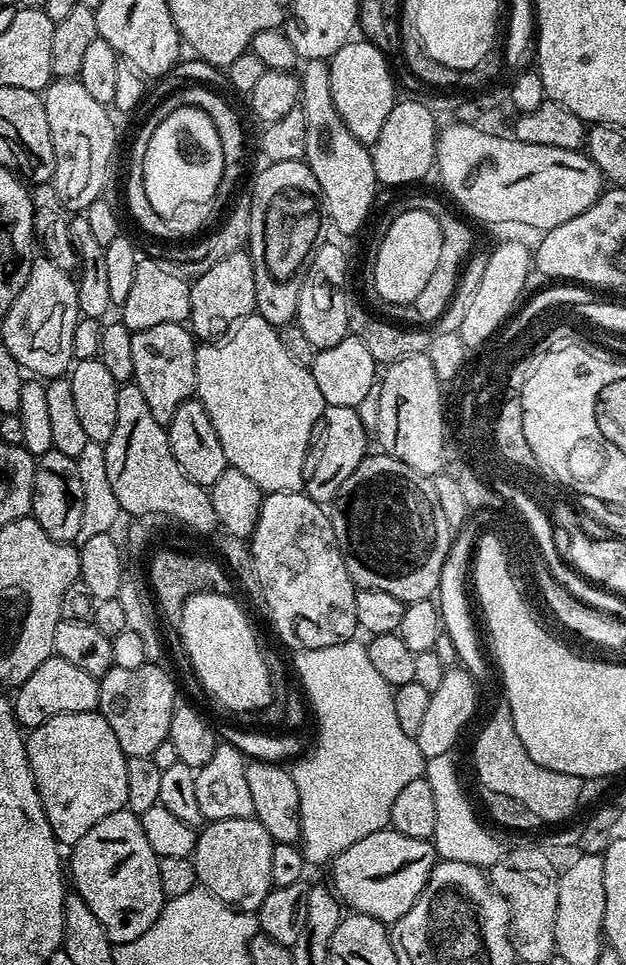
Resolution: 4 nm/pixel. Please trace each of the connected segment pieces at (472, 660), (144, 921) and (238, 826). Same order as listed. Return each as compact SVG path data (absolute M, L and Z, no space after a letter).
M486 507L473 509L463 526L457 529L451 548L442 566L442 574L439 575L436 602L440 610L441 625L443 631L450 634L450 640L454 644L457 661L465 668L477 683L484 683L490 676L491 661L487 660L478 640L478 634L474 626L474 618L470 610L470 594L466 592L466 578L470 576L472 561L474 558L476 542L483 529L489 527L489 515Z
M123 811L106 814L102 822L98 822L76 844L71 845L72 864L70 860L70 884L75 895L80 896L90 910L94 910L94 918L102 922L102 930L106 930L113 945L134 942L141 934L146 934L150 926L159 918L166 899L162 890L162 882L158 879L158 862L160 857L150 850L150 842L146 842L146 833L142 830L142 822L135 812Z
M230 818L205 823L196 838L194 863L197 881L207 892L217 896L224 904L231 904L236 911L259 913L266 894L274 887L270 874L273 843L266 826L259 824L255 818Z

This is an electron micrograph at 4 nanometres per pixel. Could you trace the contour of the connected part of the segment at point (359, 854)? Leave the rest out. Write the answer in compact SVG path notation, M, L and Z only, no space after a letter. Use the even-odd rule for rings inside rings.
M389 826L358 838L354 846L346 846L342 854L330 861L330 887L345 909L378 918L391 926L414 906L437 863L436 845L431 839L410 838Z

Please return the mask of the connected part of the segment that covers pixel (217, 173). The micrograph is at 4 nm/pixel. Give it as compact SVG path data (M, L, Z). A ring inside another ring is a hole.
M202 107L179 108L167 113L158 130L150 136L142 162L142 178L150 206L172 218L187 204L208 204L224 180L224 151L214 122Z

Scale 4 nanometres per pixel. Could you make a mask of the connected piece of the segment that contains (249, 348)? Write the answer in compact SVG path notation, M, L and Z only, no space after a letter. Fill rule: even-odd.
M253 314L240 321L219 342L201 343L196 349L196 391L194 396L206 406L206 414L210 414L210 422L214 422L214 430L218 430L218 442L222 442L222 454L226 454L229 465L238 469L242 474L246 474L246 478L250 478L250 482L259 486L261 493L298 492L305 487L306 461L310 456L310 445L314 439L316 423L323 416L326 405L322 393L318 390L318 382L314 382L311 371L298 366L298 362L292 361L286 355L286 350L280 341L277 325L266 322L266 318L262 318L259 314Z

